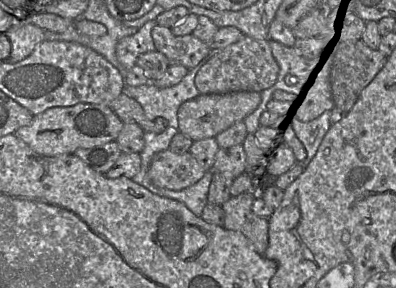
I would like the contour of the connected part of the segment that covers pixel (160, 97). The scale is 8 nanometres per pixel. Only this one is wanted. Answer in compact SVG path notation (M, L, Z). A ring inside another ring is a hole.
M211 49L207 57L198 66L190 69L174 86L159 88L154 82L150 82L142 86L125 86L124 92L140 104L148 120L154 121L161 117L166 120L167 126L177 128L179 107L184 102L200 95L195 85L196 74L216 52L215 49Z

